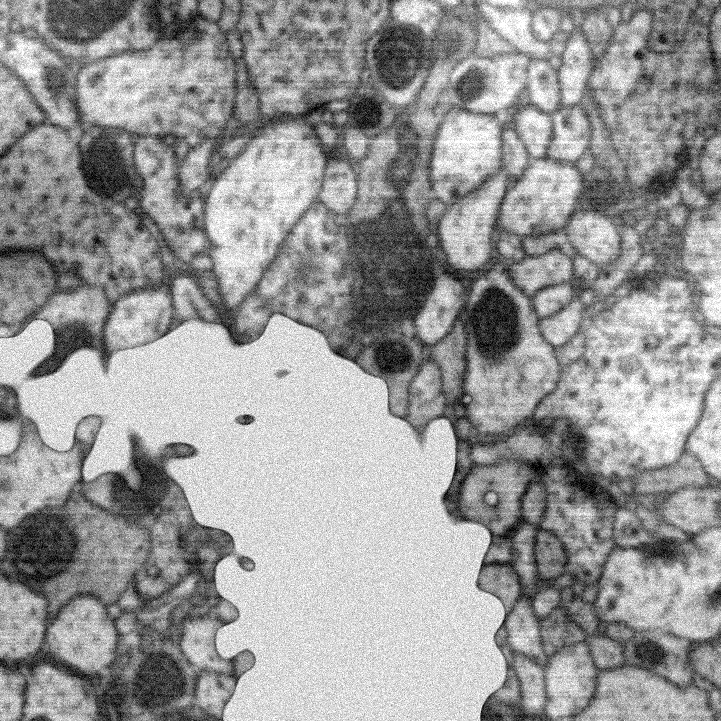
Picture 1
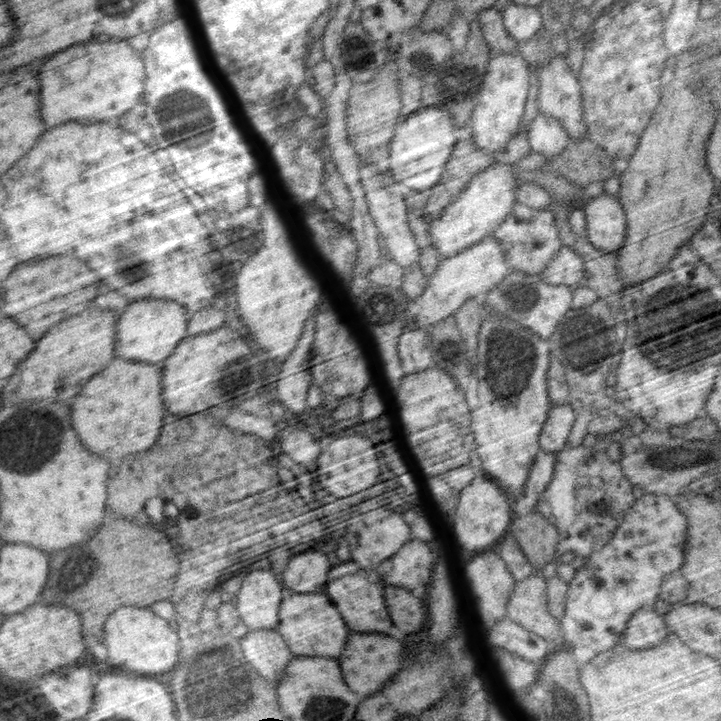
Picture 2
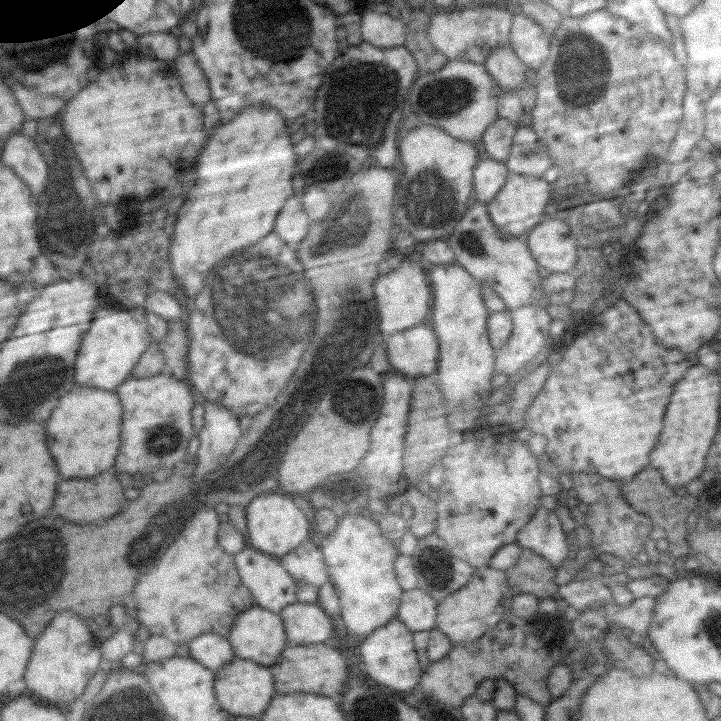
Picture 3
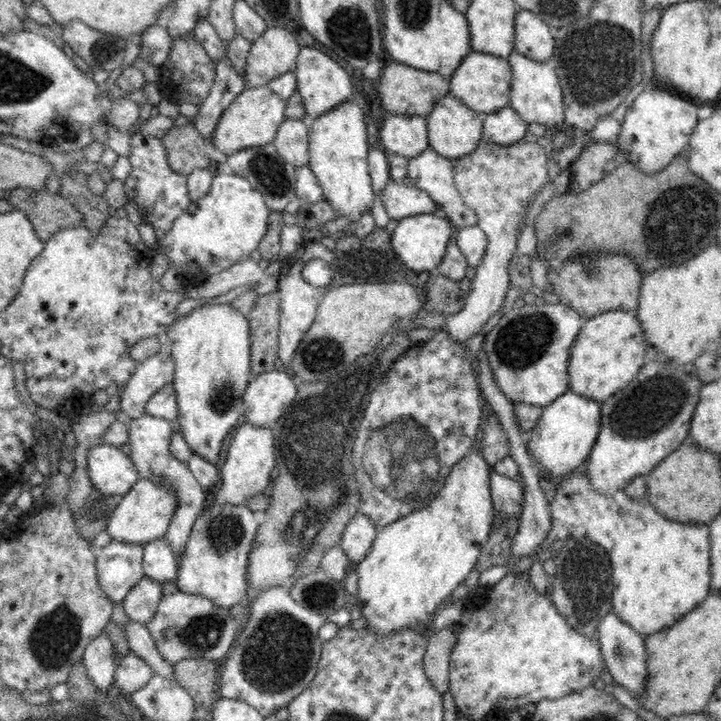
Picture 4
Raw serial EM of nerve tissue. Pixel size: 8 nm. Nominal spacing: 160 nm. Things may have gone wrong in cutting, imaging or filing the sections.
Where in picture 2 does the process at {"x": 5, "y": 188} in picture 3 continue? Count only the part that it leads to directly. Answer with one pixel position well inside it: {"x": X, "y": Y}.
{"x": 93, "y": 191}

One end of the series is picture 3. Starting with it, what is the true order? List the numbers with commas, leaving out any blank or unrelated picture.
3, 4, 1, 2

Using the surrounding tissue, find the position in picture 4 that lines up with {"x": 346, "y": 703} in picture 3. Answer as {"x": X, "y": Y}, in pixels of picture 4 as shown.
{"x": 373, "y": 55}

